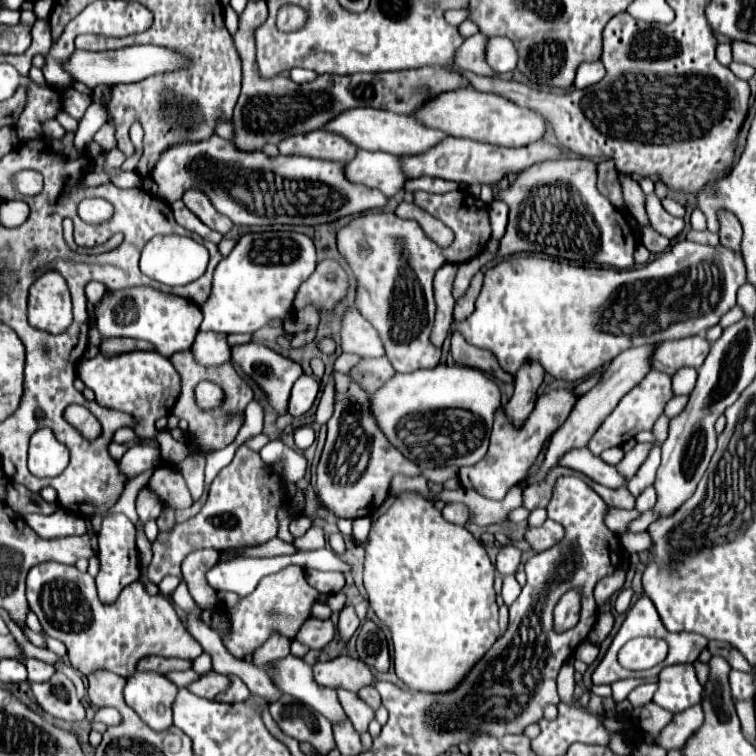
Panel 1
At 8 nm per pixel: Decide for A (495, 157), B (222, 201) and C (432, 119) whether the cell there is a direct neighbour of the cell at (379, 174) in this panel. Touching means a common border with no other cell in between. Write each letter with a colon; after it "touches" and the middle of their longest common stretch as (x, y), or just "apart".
A: touches (401, 168)
B: touches (362, 184)
C: apart

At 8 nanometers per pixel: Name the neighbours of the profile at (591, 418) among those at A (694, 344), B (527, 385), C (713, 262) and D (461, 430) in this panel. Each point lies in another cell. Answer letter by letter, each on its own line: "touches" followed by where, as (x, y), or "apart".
A: touches (651, 357)
B: apart
C: touches (628, 348)
D: apart

